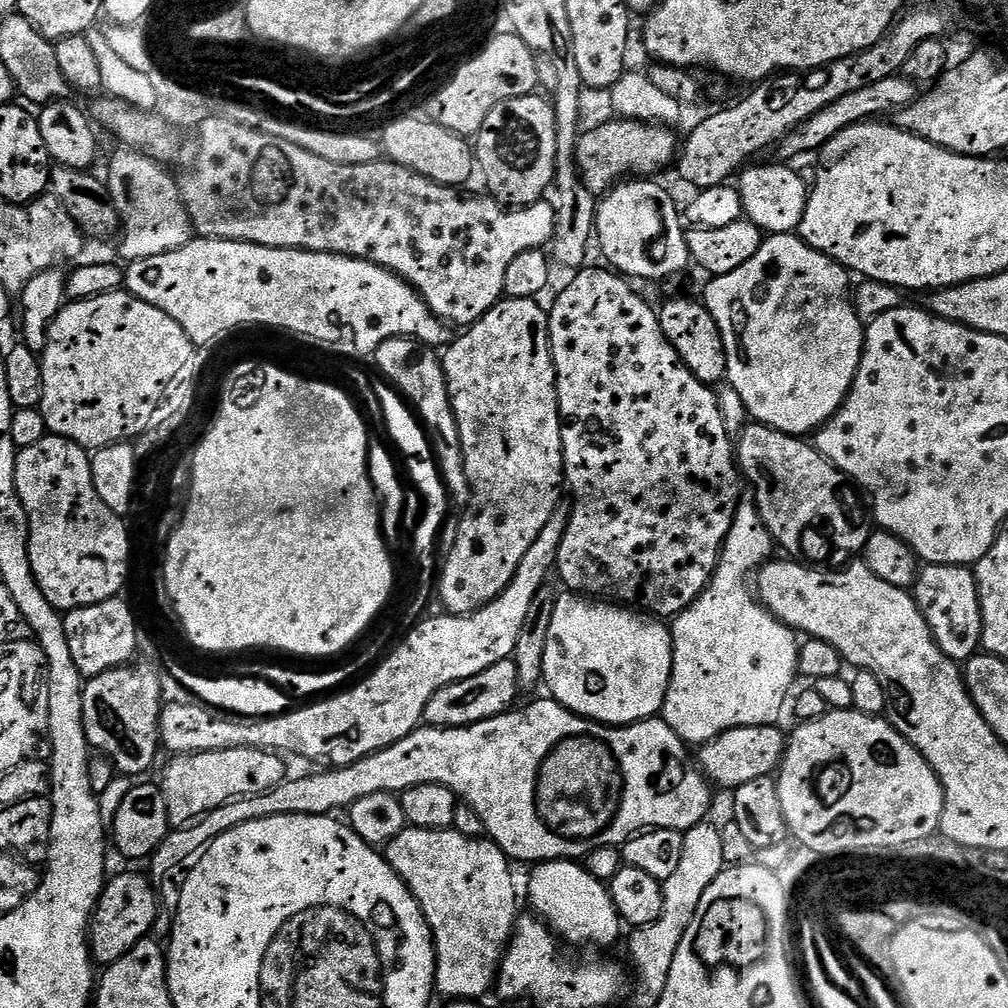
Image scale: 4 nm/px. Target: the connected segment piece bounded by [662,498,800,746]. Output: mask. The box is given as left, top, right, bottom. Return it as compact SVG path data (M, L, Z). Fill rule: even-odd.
M741 499L736 505L736 517L724 548L720 551L720 561L716 573L712 575L712 581L704 587L702 595L690 607L671 621L672 681L664 699L662 718L670 726L670 730L674 730L674 734L678 734L678 738L689 746L706 745L726 730L742 726L779 725L780 715L786 712L786 705L793 691L792 683L798 680L798 636L760 603L753 585L752 588L748 585L748 579L751 576L753 579L757 569L769 563L771 556L768 555L772 548L774 549L774 537L760 517L755 499Z

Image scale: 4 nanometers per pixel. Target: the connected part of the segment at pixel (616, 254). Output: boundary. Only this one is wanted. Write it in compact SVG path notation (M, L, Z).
M625 178L603 193L596 206L594 236L600 255L608 260L609 267L632 280L662 280L690 264L688 232L681 209L679 212L671 194L652 180Z

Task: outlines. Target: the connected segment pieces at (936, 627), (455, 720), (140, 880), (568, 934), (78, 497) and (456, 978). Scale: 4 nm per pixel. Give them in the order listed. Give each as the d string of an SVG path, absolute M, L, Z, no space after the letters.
M925 563L919 569L914 585L914 599L932 631L932 638L948 657L966 662L977 655L984 635L980 595L976 589L976 573L962 564Z
M515 660L494 662L490 670L482 670L482 674L474 674L474 678L459 680L438 690L426 706L424 720L434 728L465 728L468 724L477 724L509 711L515 705L512 703L516 700L516 692L520 691Z
M124 872L105 883L88 925L88 946L97 965L118 962L118 958L151 933L148 931L156 920L156 892L152 889L153 881L145 873L144 876L140 872Z
M575 859L545 860L531 869L532 877L528 880L528 900L532 903L531 911L543 920L561 941L569 940L572 944L584 944L587 940L597 940L602 947L608 948L620 936L622 921L612 901L612 893L605 881L594 878L583 863Z
M51 434L44 436L42 442L34 442L34 446L19 449L16 454L16 496L20 499L21 506L24 507L24 519L28 525L28 557L36 585L39 586L44 595L45 605L51 605L61 613L67 614L74 611L75 608L85 608L91 604L97 604L121 595L120 587L123 586L124 579L128 576L128 563L132 564L134 560L133 540L129 525L124 525L125 517L119 512L110 510L106 506L106 502L102 502L98 498L98 490L94 486L94 478L92 477L92 456L85 449L78 447L66 438Z
M405 826L386 845L388 865L406 882L414 894L422 914L432 931L436 944L436 986L435 991L448 996L449 1001L479 1001L489 991L493 991L496 973L504 958L504 949L518 919L516 912L516 884L512 881L512 868L507 856L491 839L464 836L452 828L413 828Z

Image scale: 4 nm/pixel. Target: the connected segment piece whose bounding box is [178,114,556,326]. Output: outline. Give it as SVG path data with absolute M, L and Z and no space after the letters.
M222 114L208 117L205 115L198 125L200 125L200 137L197 138L196 144L200 149L196 152L196 161L193 162L192 169L184 177L180 176L178 180L182 202L189 211L197 237L241 240L247 244L257 244L267 248L301 248L307 252L333 252L339 256L356 256L360 260L368 260L372 264L382 266L387 272L393 272L411 288L415 288L420 297L430 306L432 313L452 326L455 324L471 326L481 320L494 305L500 303L504 296L506 266L510 266L510 262L514 262L514 258L518 258L518 254L526 250L543 249L551 245L552 237L556 235L556 210L544 198L524 207L504 207L488 194L471 196L470 193L464 192L468 190L439 184L430 178L411 172L409 168L404 168L400 164L393 164L387 158L365 164L326 162L326 158L318 158L318 154L310 154L310 150L302 150L302 146L294 146L294 142L274 138L270 134L260 132L257 128L242 126L238 122L228 120Z

